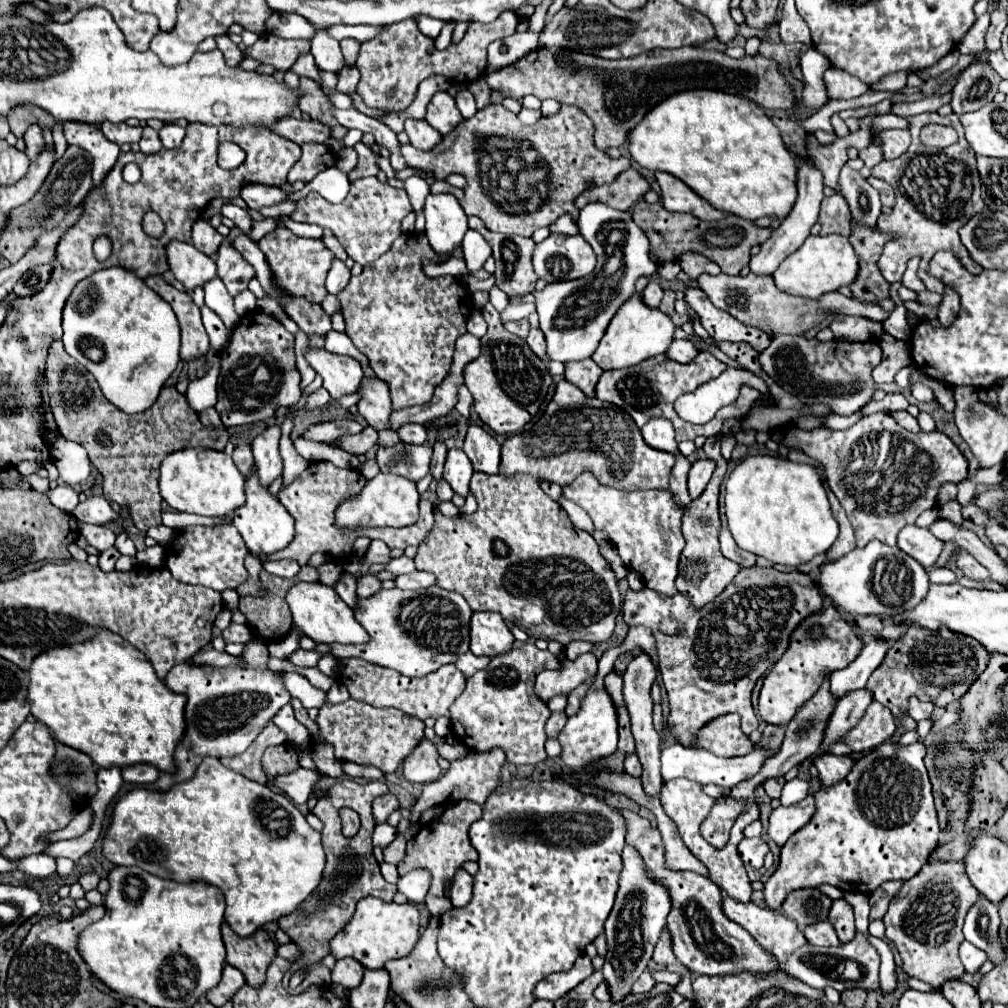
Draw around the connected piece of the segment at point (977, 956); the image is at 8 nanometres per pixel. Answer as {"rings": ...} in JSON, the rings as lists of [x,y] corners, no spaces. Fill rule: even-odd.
{"rings":[[[966,942],[960,946],[960,960],[962,960],[966,972],[974,976],[980,972],[980,966],[986,962],[986,954],[982,950],[978,950],[976,946],[972,946],[970,942]]]}

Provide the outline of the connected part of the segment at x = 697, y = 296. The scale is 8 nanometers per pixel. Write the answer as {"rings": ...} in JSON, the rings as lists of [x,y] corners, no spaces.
{"rings":[[[686,288],[686,302],[700,316],[702,326],[716,342],[746,342],[760,352],[770,346],[770,336],[758,332],[758,328],[748,328],[748,324],[742,324],[740,320],[734,320],[734,316],[730,316],[728,312],[716,308],[700,288]]]}

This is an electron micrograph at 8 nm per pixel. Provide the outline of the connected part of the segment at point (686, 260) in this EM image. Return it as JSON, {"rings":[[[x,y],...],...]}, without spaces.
{"rings":[[[686,252],[678,258],[678,264],[682,266],[682,270],[692,278],[696,280],[700,274],[718,274],[720,268],[718,264],[714,264],[712,260],[706,260],[706,256],[698,256],[694,252]]]}

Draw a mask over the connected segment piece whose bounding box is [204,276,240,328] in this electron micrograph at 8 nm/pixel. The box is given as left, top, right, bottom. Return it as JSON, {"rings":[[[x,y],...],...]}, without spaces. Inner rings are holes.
{"rings":[[[218,276],[214,280],[208,280],[206,286],[204,286],[204,292],[206,292],[206,306],[210,310],[214,310],[222,318],[222,322],[226,324],[226,328],[234,328],[240,318],[234,312],[232,296],[228,294],[226,286],[222,284],[222,280]]]}

